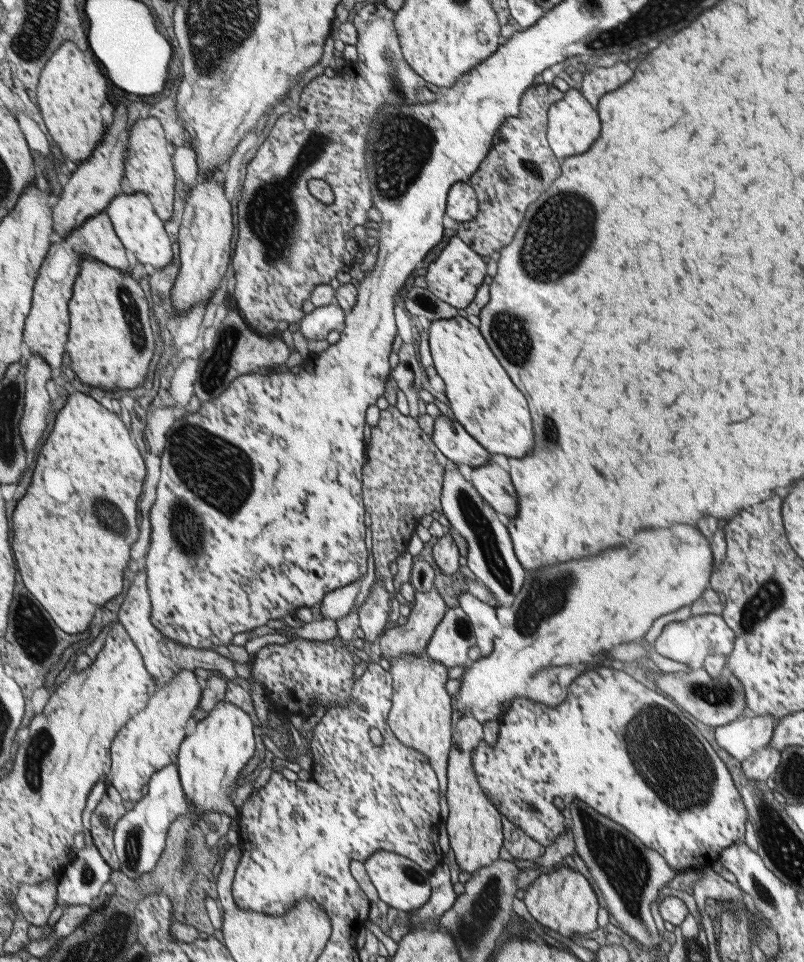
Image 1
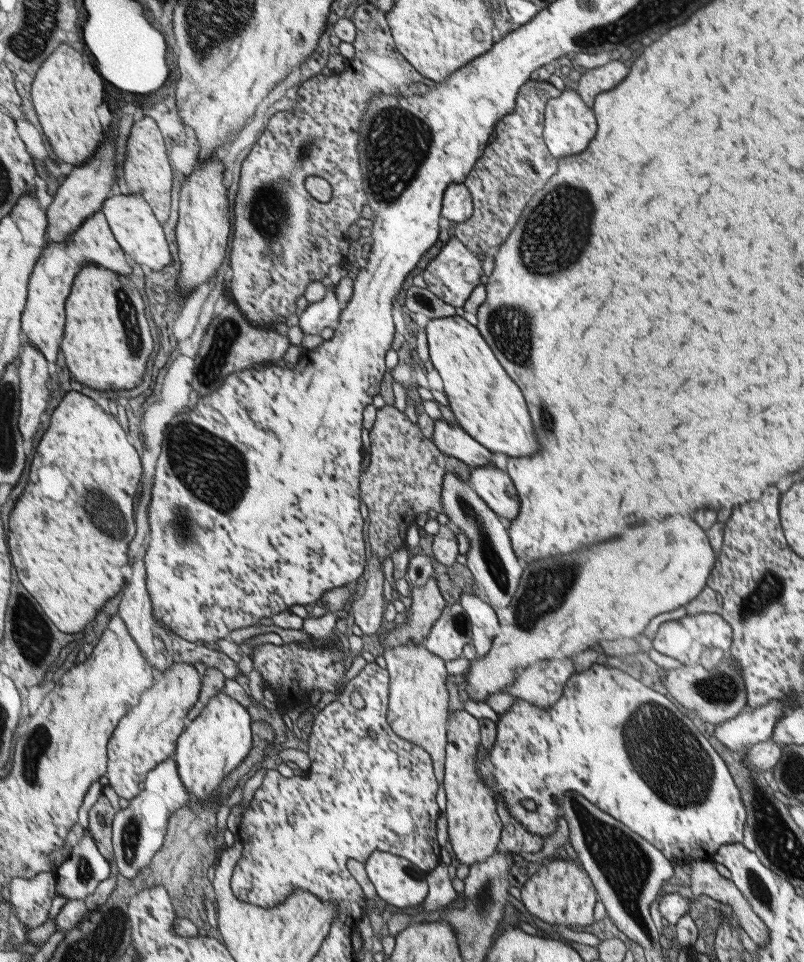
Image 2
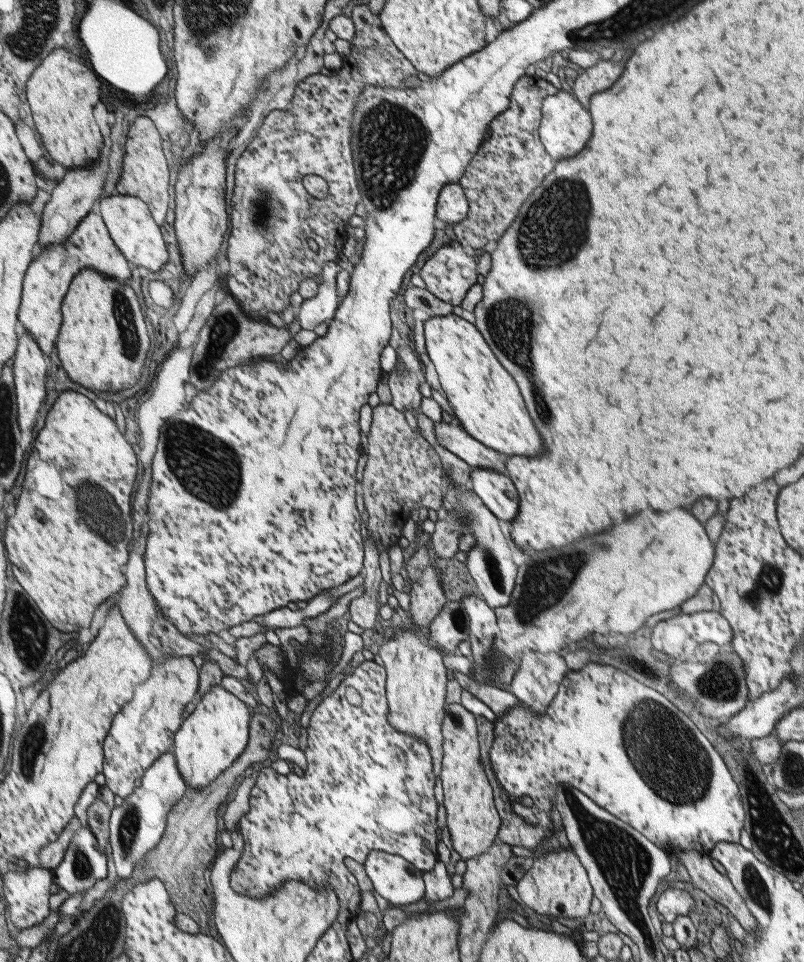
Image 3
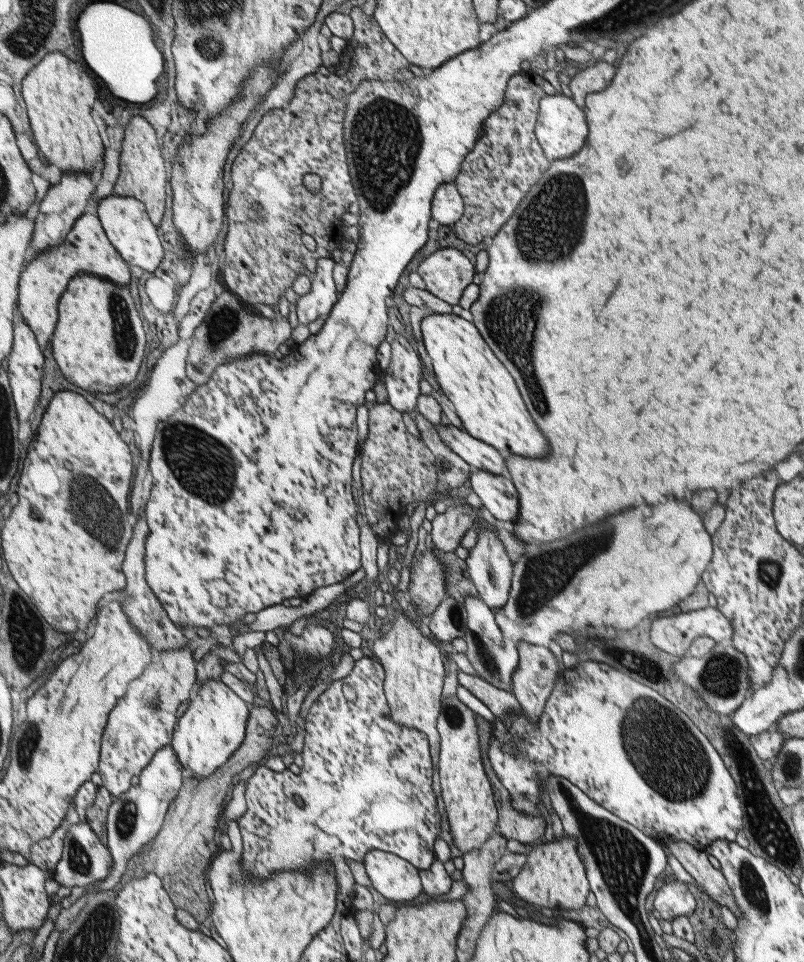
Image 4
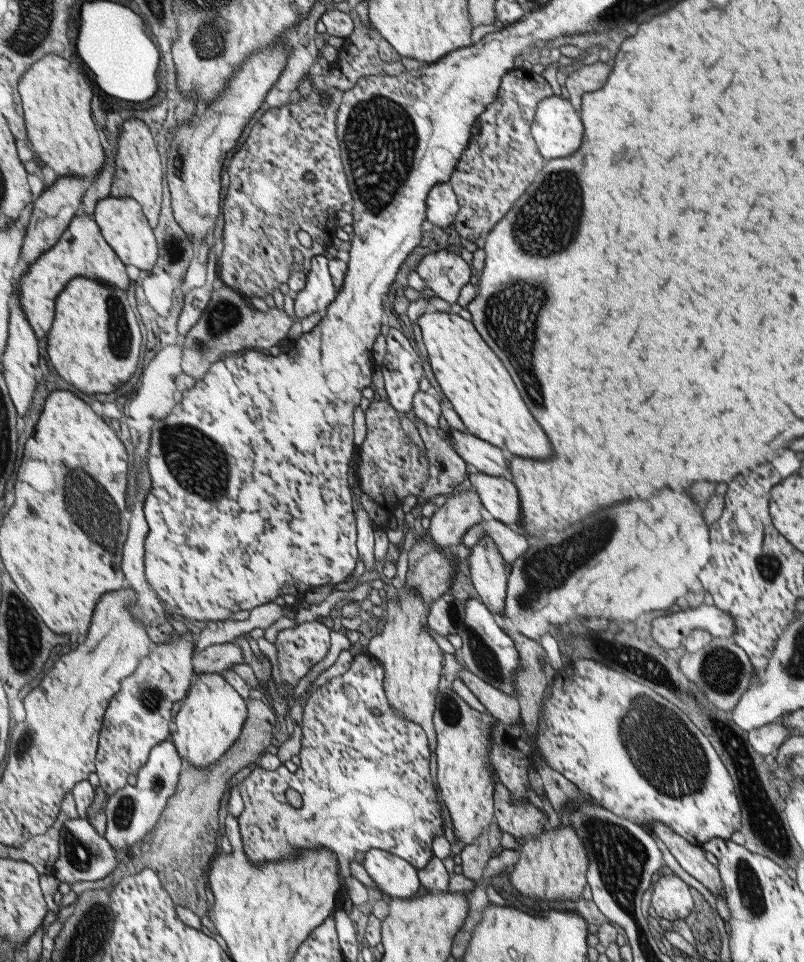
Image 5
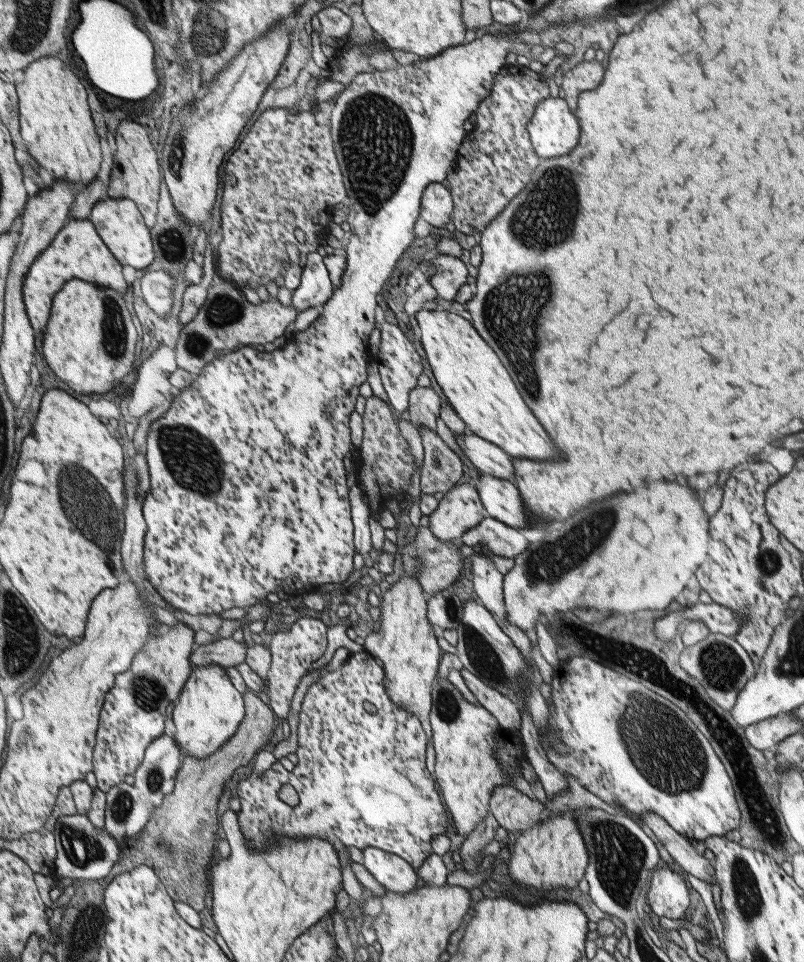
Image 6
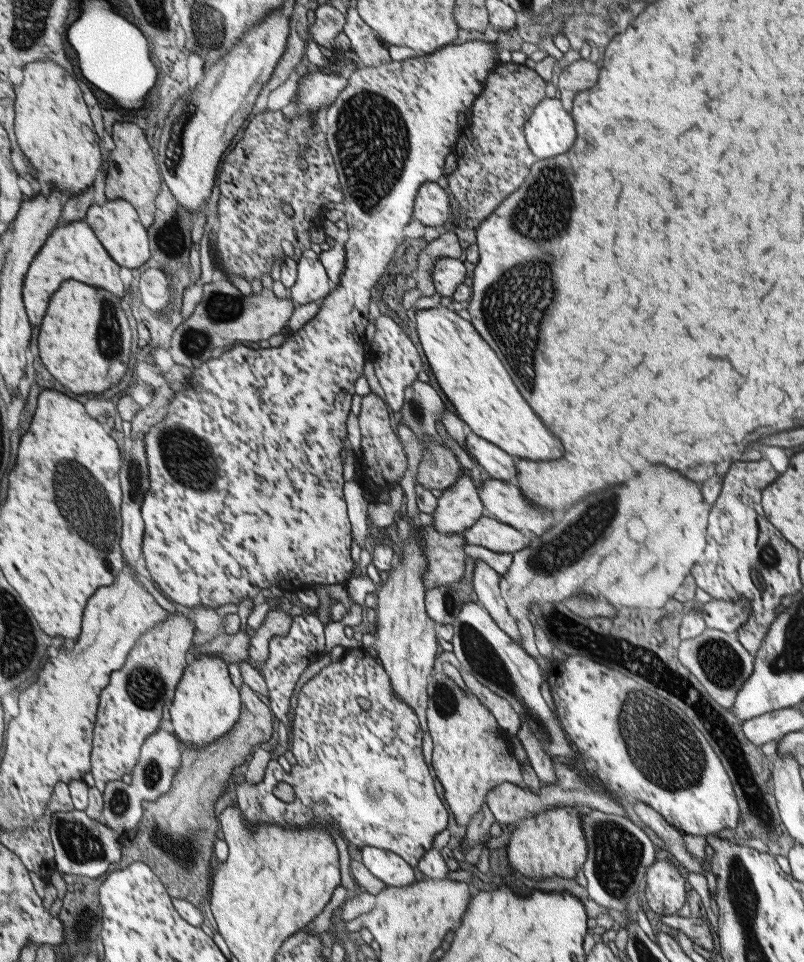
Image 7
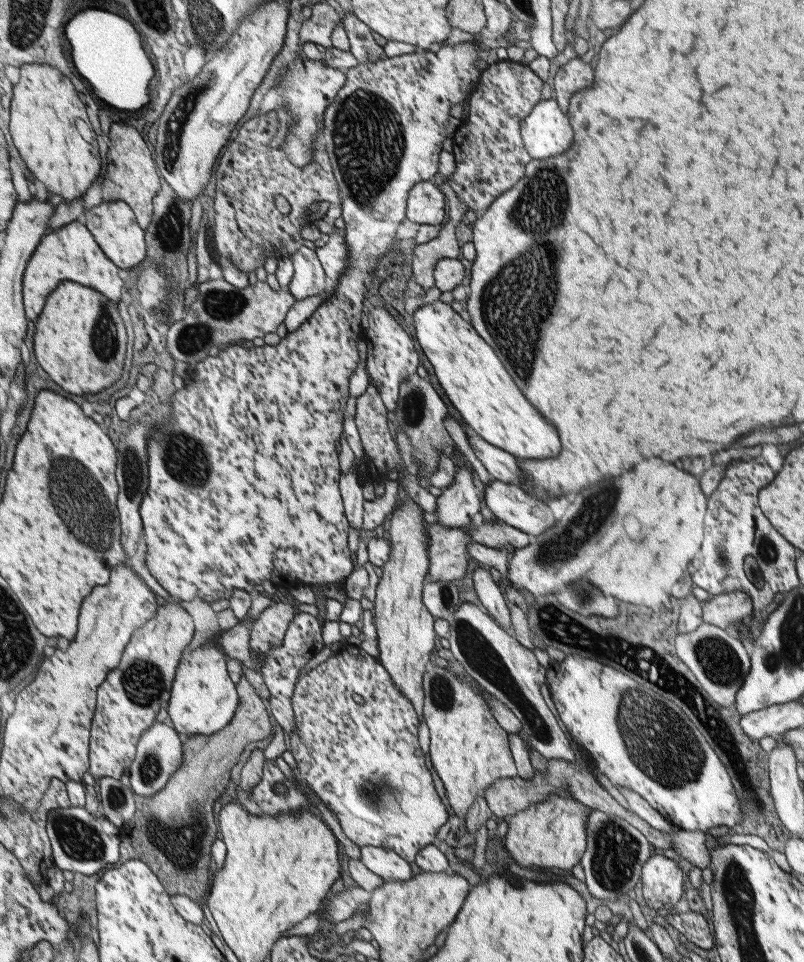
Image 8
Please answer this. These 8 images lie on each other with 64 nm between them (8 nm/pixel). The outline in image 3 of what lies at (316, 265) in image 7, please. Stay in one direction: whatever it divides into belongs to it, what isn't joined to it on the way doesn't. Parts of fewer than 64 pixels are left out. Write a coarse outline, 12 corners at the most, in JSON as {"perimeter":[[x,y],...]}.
{"perimeter":[[327,261],[315,298],[304,299],[297,320],[307,330],[331,325],[340,307],[338,276]]}

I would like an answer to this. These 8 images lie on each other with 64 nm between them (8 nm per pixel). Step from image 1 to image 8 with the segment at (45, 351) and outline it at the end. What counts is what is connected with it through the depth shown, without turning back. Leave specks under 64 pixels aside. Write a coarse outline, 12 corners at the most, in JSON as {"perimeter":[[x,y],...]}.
{"perimeter":[[90,228],[48,232],[24,274],[33,322],[64,281],[121,300],[119,267]]}

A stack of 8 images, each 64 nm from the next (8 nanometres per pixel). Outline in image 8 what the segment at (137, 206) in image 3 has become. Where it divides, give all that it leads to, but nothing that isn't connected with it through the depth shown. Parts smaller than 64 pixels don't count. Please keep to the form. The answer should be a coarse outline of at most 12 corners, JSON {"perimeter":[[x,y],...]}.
{"perimeter":[[124,200],[85,212],[85,224],[119,267],[148,258],[146,229]]}

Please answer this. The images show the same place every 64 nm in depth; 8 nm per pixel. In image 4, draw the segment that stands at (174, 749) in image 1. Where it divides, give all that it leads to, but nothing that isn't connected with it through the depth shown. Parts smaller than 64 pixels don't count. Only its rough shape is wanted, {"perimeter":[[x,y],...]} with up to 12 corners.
{"perimeter":[[190,648],[154,651],[110,714],[100,770],[113,796],[170,746],[191,700]]}

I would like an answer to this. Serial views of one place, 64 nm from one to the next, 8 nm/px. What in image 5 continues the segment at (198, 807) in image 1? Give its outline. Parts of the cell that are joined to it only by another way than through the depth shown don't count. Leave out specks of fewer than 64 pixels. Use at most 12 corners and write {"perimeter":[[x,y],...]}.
{"perimeter":[[218,672],[198,674],[171,736],[186,765],[224,759],[248,701]]}

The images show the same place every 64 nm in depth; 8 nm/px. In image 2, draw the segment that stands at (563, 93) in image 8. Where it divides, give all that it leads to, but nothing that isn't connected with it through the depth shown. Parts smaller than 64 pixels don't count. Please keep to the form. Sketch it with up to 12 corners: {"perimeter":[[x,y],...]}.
{"perimeter":[[617,60],[580,70],[574,91],[593,104],[627,76]]}

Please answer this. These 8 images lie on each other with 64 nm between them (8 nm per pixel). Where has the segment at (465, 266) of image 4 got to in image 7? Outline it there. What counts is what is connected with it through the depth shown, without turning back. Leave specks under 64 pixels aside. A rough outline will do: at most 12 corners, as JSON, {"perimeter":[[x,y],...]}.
{"perimeter":[[439,257],[431,269],[434,290],[451,297],[465,278],[461,258]]}

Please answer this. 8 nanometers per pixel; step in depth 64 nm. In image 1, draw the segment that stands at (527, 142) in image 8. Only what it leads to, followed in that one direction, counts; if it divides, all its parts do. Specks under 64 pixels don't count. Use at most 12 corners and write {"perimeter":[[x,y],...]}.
{"perimeter":[[568,89],[548,111],[547,139],[559,160],[599,137],[593,104]]}

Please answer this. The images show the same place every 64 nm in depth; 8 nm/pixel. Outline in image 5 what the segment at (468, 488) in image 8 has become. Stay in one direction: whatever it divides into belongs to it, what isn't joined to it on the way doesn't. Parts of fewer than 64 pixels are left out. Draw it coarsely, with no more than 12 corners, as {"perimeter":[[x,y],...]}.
{"perimeter":[[473,490],[447,495],[429,518],[428,536],[453,550],[482,522]]}

